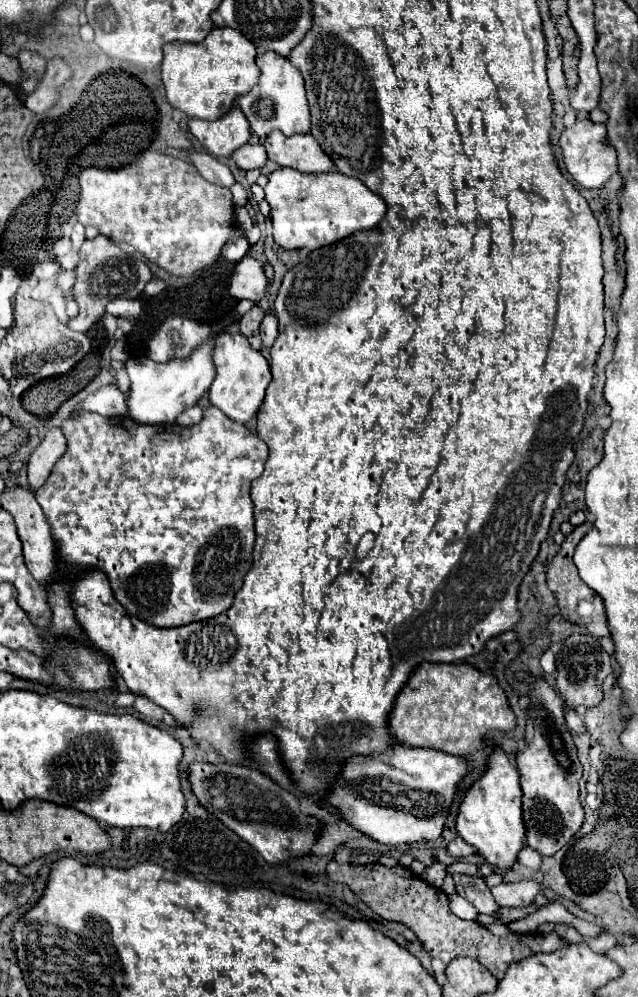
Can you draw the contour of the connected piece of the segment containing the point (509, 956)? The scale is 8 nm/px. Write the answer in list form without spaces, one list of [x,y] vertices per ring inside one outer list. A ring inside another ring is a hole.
[[[330,862],[326,872],[332,880],[350,886],[350,890],[360,900],[364,900],[376,914],[380,914],[384,920],[400,922],[412,928],[418,940],[422,942],[422,946],[426,948],[426,952],[430,954],[430,958],[440,958],[444,964],[448,964],[456,956],[470,956],[470,958],[476,958],[480,964],[484,964],[498,980],[502,980],[510,962],[522,960],[536,952],[552,952],[552,950],[560,950],[562,946],[568,946],[568,942],[560,938],[556,932],[520,934],[520,942],[512,942],[510,938],[498,938],[490,934],[478,922],[468,922],[458,916],[444,918],[444,914],[452,914],[448,906],[448,896],[440,888],[430,886],[428,882],[424,882],[420,876],[416,876],[404,866],[394,866],[394,868],[382,866],[382,864],[338,866],[336,862]]]

